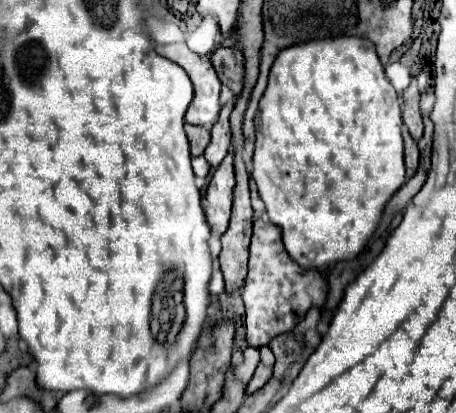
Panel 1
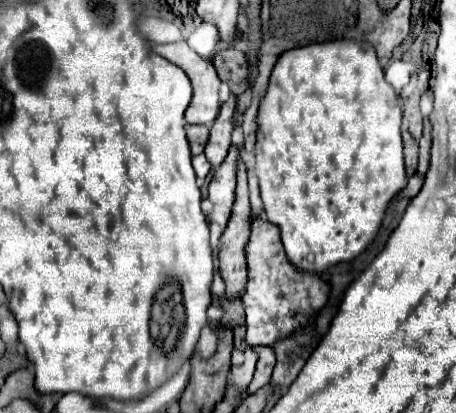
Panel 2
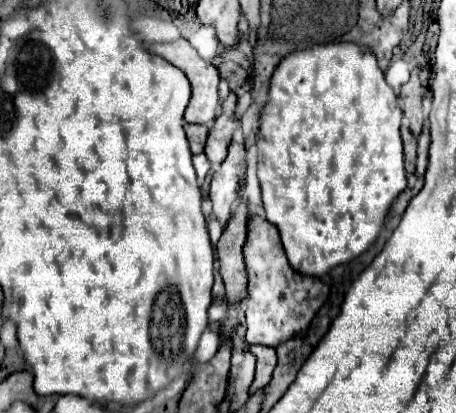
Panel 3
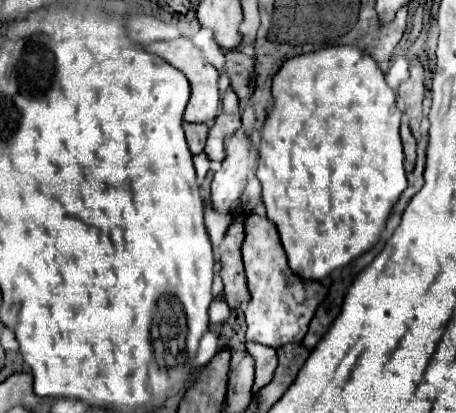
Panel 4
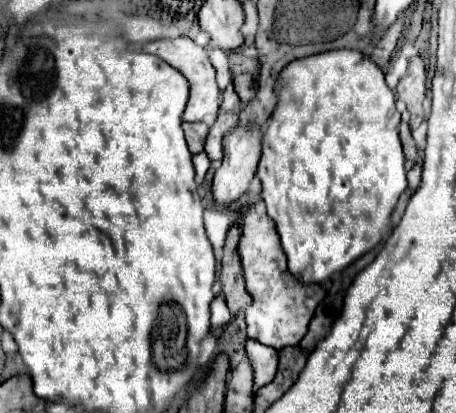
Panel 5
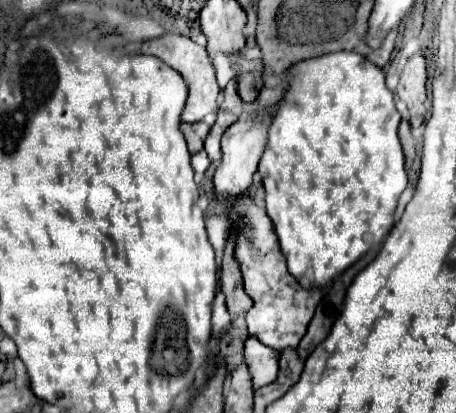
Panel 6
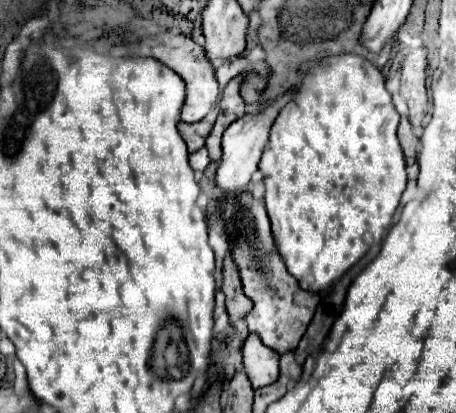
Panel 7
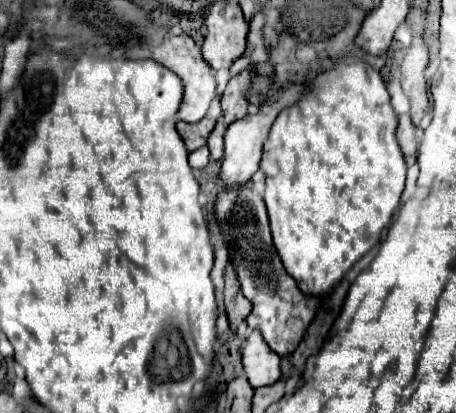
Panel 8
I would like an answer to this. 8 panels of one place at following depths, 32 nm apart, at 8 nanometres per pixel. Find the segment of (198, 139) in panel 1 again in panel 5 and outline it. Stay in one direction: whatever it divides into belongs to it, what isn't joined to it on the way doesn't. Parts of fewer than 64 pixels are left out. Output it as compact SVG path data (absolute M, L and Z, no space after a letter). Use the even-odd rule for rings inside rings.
M182 122L182 128L184 128L184 134L186 134L186 142L188 142L190 152L192 154L202 152L204 140L206 140L206 134L208 134L208 124L204 124L204 122L196 122L196 124Z

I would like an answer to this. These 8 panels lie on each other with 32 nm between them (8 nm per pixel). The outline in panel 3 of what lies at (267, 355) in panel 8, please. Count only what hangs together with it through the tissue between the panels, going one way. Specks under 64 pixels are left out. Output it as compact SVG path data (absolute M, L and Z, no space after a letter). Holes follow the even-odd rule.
M250 344L248 350L256 356L256 378L250 388L250 394L254 394L272 380L272 372L276 368L276 350L268 346L260 346L260 344L258 346Z

